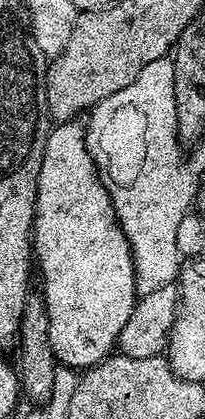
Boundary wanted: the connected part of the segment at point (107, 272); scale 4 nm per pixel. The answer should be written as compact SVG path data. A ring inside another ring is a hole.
M80 121L56 123L49 131L47 148L43 152L43 164L39 168L39 180L37 181L37 216L33 220L33 258L35 266L41 269L41 286L47 316L51 320L51 348L57 358L58 363L62 366L70 367L78 372L84 372L90 366L98 366L104 359L114 353L117 345L117 338L123 332L123 326L127 320L131 320L133 307L137 305L137 277L135 276L135 264L133 263L133 253L131 244L121 227L121 221L115 216L113 205L109 199L109 189L105 186L103 175L97 171L97 166L93 162L93 157L89 151L89 146L85 142L84 125L80 126Z

